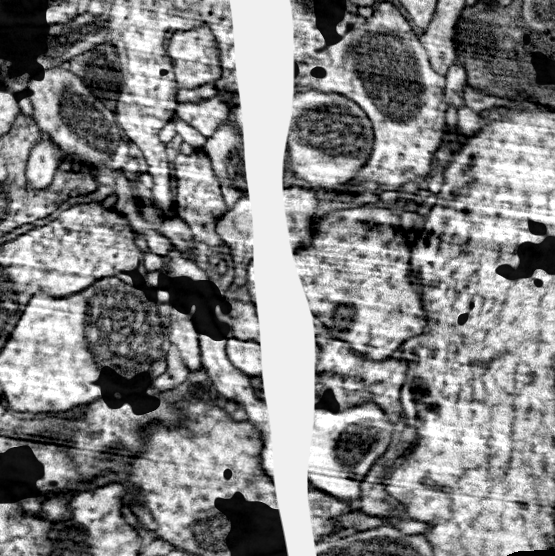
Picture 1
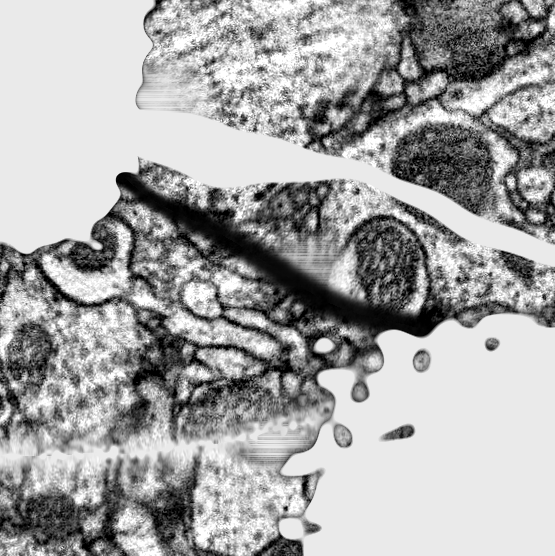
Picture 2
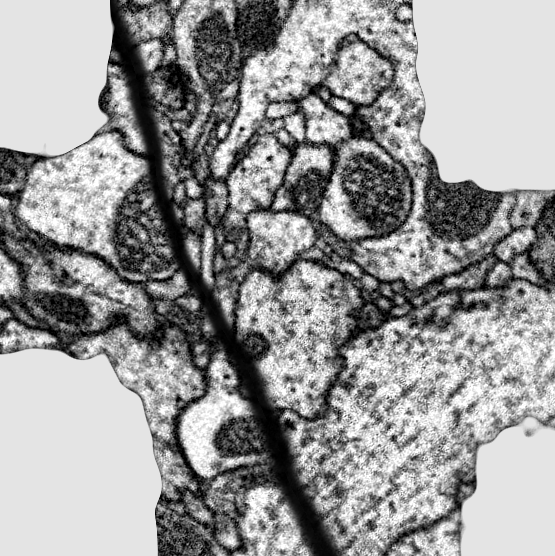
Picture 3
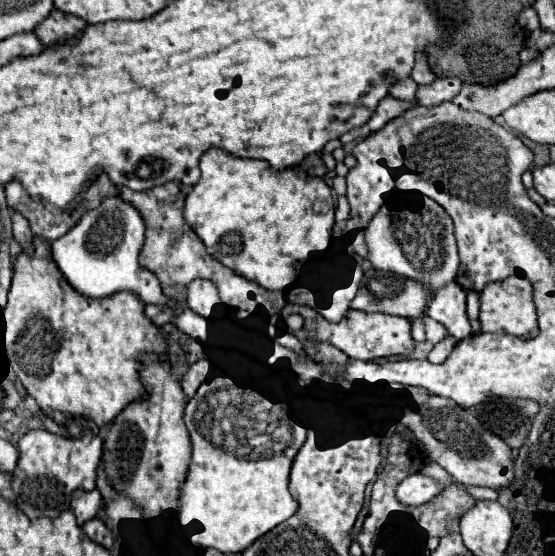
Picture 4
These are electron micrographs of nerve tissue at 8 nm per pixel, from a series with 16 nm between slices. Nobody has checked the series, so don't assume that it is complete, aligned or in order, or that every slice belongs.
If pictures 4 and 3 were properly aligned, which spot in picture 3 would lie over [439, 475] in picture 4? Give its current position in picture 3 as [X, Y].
[167, 48]

